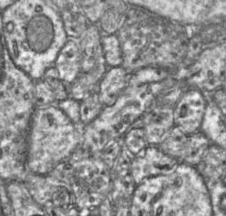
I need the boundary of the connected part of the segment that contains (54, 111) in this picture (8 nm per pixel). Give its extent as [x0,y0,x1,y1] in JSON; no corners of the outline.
[27,104,81,175]

